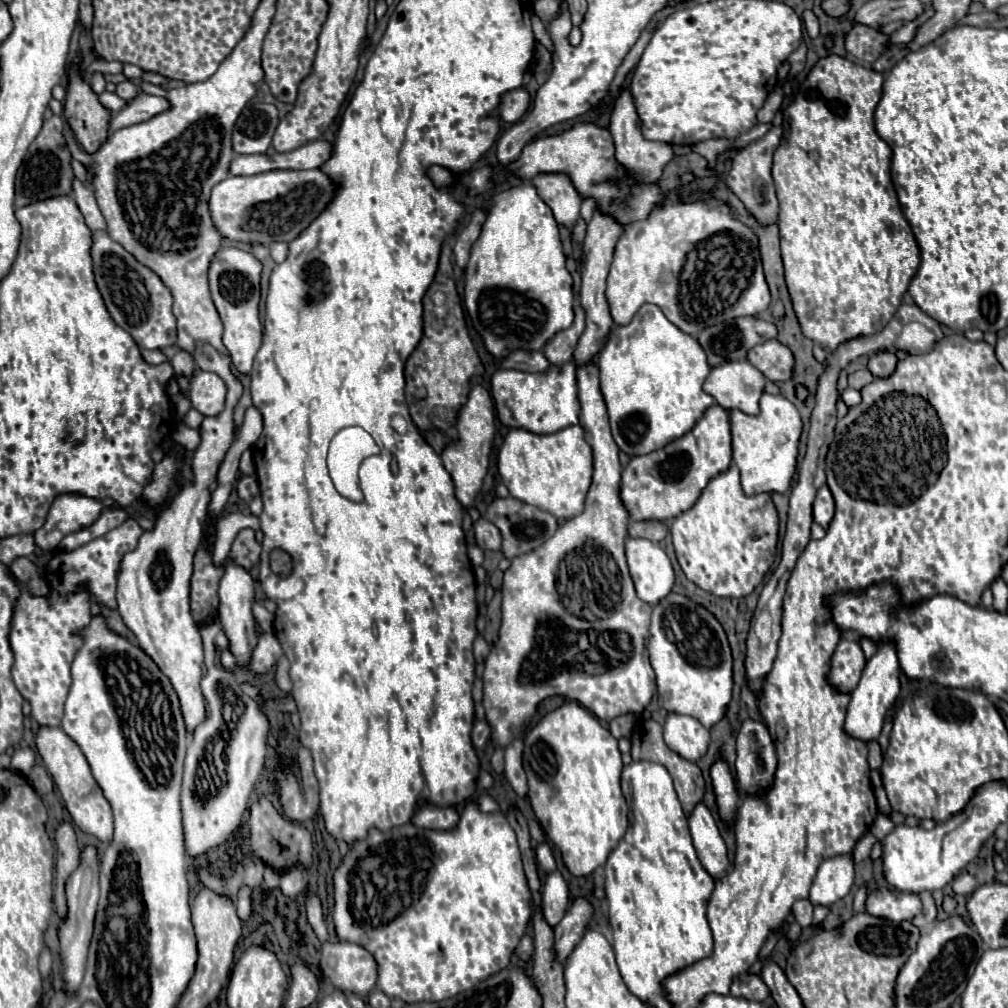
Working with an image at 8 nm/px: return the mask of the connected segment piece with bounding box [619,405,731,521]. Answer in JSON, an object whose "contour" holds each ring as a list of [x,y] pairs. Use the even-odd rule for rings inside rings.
{"contour":[[[711,405],[705,415],[697,421],[697,425],[683,435],[681,439],[675,439],[673,443],[665,445],[659,451],[653,451],[649,455],[641,455],[641,457],[633,457],[629,461],[629,465],[623,469],[621,473],[621,489],[619,489],[619,497],[623,507],[629,513],[631,521],[669,521],[681,513],[685,513],[687,509],[691,509],[695,505],[695,501],[699,499],[701,491],[705,489],[705,485],[719,473],[723,473],[731,463],[731,431],[729,431],[729,415],[723,407],[719,405]]]}

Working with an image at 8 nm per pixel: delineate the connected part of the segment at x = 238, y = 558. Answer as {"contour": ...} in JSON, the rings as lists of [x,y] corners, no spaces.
{"contour":[[[241,529],[231,545],[227,559],[249,571],[255,563],[259,563],[259,555],[261,555],[261,545],[255,541],[253,529]]]}

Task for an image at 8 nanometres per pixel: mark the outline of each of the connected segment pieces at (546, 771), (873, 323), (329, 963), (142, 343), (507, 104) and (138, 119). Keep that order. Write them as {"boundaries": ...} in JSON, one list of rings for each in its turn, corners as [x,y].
{"boundaries":[[[[575,701],[563,703],[559,709],[547,713],[527,735],[523,737],[523,769],[529,781],[529,801],[541,823],[547,839],[561,849],[567,869],[575,877],[583,877],[601,867],[611,849],[621,841],[629,827],[629,809],[621,793],[621,753],[617,739],[605,729],[596,717]]],[[[827,55],[819,59],[813,69],[809,71],[807,79],[799,85],[799,91],[791,105],[787,107],[787,125],[785,133],[781,137],[779,147],[775,149],[773,155],[773,179],[777,187],[777,197],[779,197],[779,237],[781,237],[781,255],[783,255],[783,265],[785,265],[785,281],[789,287],[789,295],[793,301],[793,309],[797,313],[797,319],[801,323],[801,331],[805,337],[813,339],[815,343],[833,349],[833,345],[841,345],[841,341],[847,341],[849,337],[859,337],[859,335],[873,335],[881,331],[891,319],[893,313],[897,313],[897,307],[901,305],[901,297],[907,291],[913,275],[917,273],[919,267],[919,245],[913,237],[913,231],[909,229],[909,223],[903,217],[901,205],[897,201],[897,193],[891,181],[891,147],[877,135],[875,125],[873,125],[873,113],[875,107],[881,99],[881,85],[883,85],[883,73],[859,65],[851,59],[839,57],[839,55]]],[[[329,943],[321,945],[319,969],[331,979],[331,983],[359,997],[367,997],[377,981],[377,963],[373,955],[359,945]]],[[[105,231],[93,233],[91,257],[97,287],[115,323],[123,327],[141,349],[165,349],[175,345],[177,329],[175,317],[171,313],[173,297],[169,289],[161,285],[161,279],[151,269],[145,269],[141,263],[137,263],[135,257],[117,245]]],[[[515,89],[515,91],[509,91],[501,97],[501,103],[497,107],[497,115],[505,123],[515,123],[521,119],[521,115],[527,111],[527,107],[529,107],[529,93],[525,89]]],[[[139,93],[133,101],[129,101],[129,105],[123,111],[113,115],[111,129],[117,131],[117,129],[123,129],[123,127],[129,127],[135,123],[143,123],[143,121],[167,111],[169,107],[171,105],[165,97],[153,97],[153,95]]]]}

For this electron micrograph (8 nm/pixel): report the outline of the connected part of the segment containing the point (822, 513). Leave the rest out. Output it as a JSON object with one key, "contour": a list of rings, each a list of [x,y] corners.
{"contour":[[[823,485],[817,491],[817,499],[813,503],[813,521],[819,523],[823,529],[829,527],[829,521],[833,519],[835,513],[835,505],[833,505],[833,495],[829,493],[829,487]]]}

